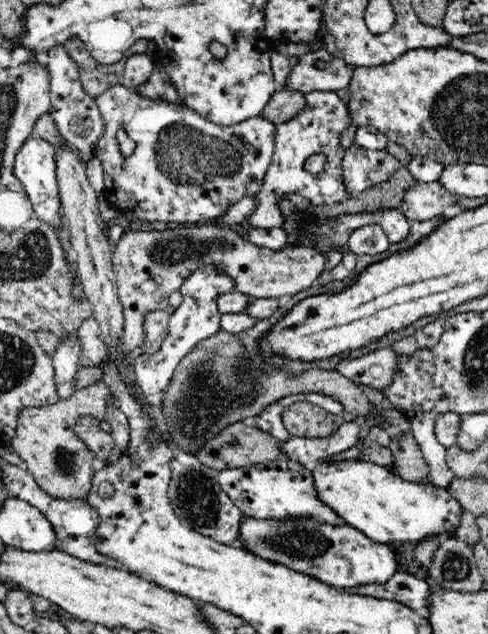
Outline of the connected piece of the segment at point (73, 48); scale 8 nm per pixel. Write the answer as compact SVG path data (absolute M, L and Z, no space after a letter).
M70 38L68 42L64 42L63 46L77 64L85 92L94 99L106 92L111 86L120 84L126 58L133 54L145 53L150 41L147 38L136 40L126 52L122 53L121 59L111 65L99 63L79 38Z

